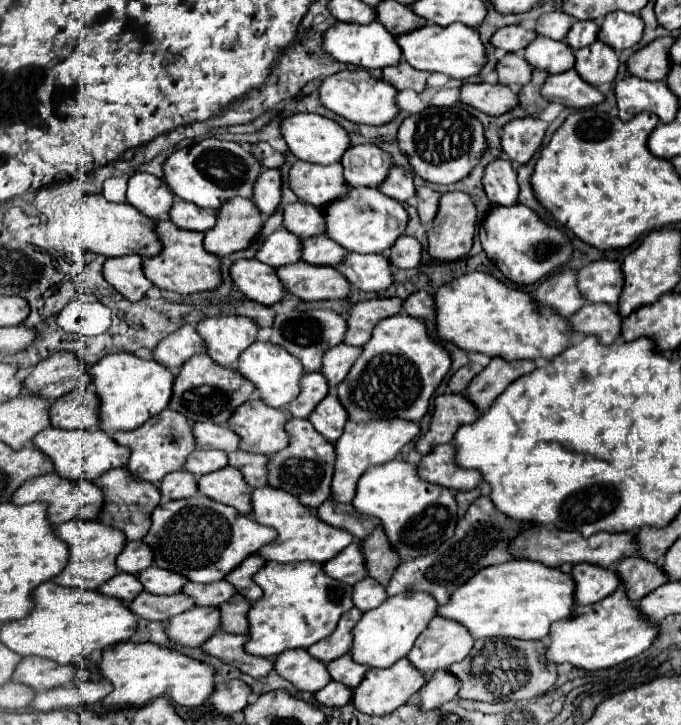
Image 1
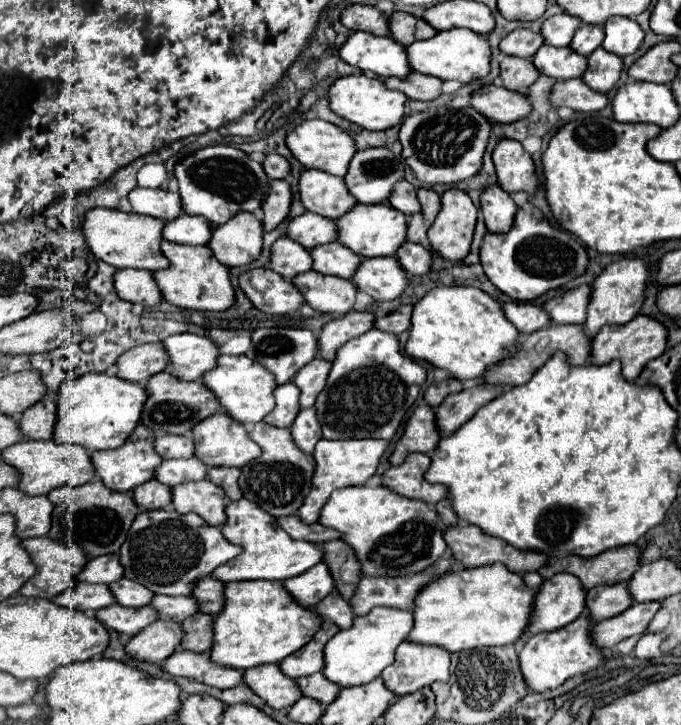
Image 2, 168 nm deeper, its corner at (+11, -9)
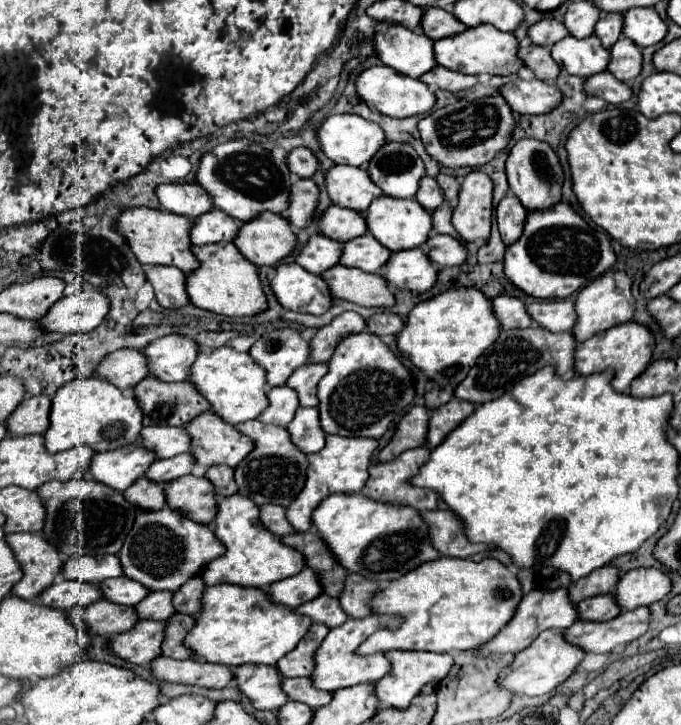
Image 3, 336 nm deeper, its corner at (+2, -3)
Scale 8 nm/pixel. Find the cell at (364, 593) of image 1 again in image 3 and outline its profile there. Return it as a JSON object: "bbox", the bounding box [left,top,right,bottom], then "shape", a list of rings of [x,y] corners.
{"bbox":[296,594,348,628],"shape":[[[320,594],[318,598],[310,600],[310,602],[304,602],[302,606],[296,608],[296,614],[302,614],[302,616],[308,616],[312,622],[318,622],[318,624],[324,624],[328,628],[334,628],[334,626],[340,626],[348,620],[348,616],[344,614],[344,610],[340,608],[338,600],[336,598],[330,598],[326,594]]]}

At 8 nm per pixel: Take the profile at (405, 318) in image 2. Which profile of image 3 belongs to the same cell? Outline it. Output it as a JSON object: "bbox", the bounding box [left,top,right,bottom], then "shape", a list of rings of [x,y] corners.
{"bbox":[366,312,404,336],"shape":[[[378,312],[366,320],[366,330],[374,336],[394,336],[404,328],[404,320],[392,312]]]}

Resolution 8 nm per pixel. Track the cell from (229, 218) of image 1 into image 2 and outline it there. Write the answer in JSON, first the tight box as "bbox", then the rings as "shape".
{"bbox":[209,212,263,266],"shape":[[[237,212],[213,230],[209,248],[225,266],[247,266],[261,252],[263,224],[251,212]]]}

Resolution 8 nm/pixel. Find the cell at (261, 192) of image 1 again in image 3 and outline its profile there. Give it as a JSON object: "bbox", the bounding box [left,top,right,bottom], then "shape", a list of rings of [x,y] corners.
{"bbox":[286,180,320,230],"shape":[[[298,180],[290,190],[290,206],[286,218],[296,230],[304,230],[312,220],[320,200],[320,190],[314,180]]]}

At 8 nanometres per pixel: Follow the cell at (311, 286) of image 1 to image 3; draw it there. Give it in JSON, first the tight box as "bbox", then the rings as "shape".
{"bbox":[322,266,396,308],"shape":[[[334,266],[322,274],[326,278],[334,298],[354,302],[368,308],[392,308],[396,298],[388,288],[388,282],[380,274],[370,274],[358,268]]]}

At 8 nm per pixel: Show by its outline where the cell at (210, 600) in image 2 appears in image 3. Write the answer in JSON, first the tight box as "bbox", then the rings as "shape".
{"bbox":[172,576,204,614],"shape":[[[194,576],[190,578],[190,582],[182,584],[174,596],[172,596],[172,604],[176,608],[178,614],[198,614],[200,612],[200,598],[202,598],[202,592],[204,592],[204,582],[200,580],[200,576]]]}

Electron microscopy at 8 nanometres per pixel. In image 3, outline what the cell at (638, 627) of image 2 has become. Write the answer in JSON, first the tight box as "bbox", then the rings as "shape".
{"bbox":[562,606,650,654],"shape":[[[646,606],[638,610],[628,610],[616,616],[610,622],[574,622],[570,628],[562,630],[564,638],[582,648],[584,652],[610,654],[618,646],[626,646],[628,642],[640,638],[648,630],[650,612]]]}

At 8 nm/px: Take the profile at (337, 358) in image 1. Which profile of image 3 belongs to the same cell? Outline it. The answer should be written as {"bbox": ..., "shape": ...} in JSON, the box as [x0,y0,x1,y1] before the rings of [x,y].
{"bbox":[286,364,328,406],"shape":[[[306,364],[300,366],[288,380],[286,386],[296,390],[300,406],[318,406],[316,398],[316,384],[328,372],[326,364]]]}

